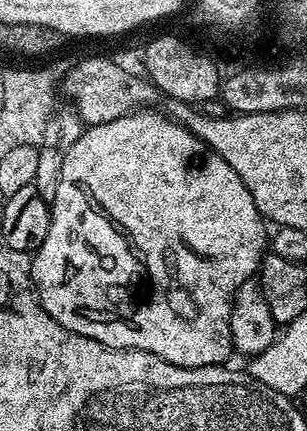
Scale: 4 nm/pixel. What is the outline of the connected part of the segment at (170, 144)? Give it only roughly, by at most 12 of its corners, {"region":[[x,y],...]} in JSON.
{"region":[[155,109],[88,126],[30,286],[173,365],[233,355],[269,229]]}

